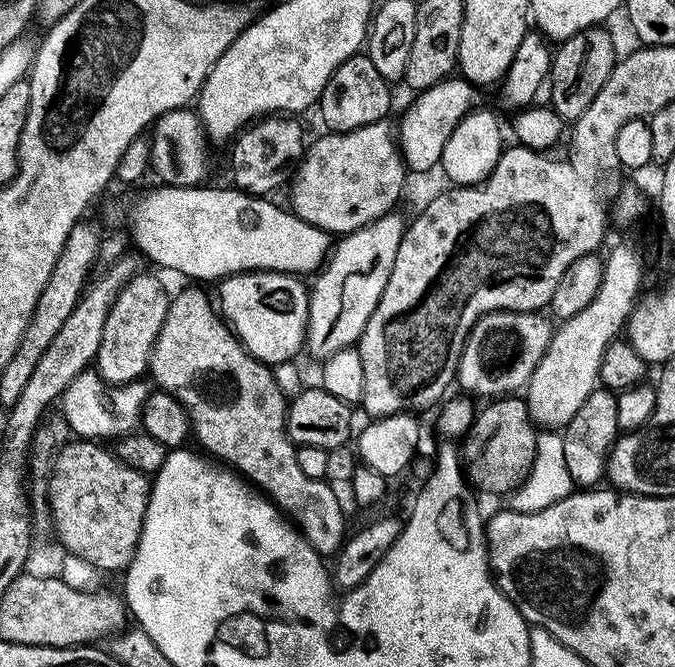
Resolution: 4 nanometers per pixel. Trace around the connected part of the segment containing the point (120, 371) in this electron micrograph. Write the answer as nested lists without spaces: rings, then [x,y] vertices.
[[[144,275],[133,276],[120,291],[102,330],[102,342],[96,351],[94,368],[109,386],[128,384],[131,380],[141,379],[148,372],[152,347],[168,313],[169,293],[164,293],[158,277]]]

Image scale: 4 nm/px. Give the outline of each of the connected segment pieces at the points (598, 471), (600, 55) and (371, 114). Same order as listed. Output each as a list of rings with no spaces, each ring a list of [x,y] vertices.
[[[598,386],[582,402],[578,414],[562,429],[562,447],[566,450],[566,470],[570,470],[573,485],[580,490],[592,490],[605,479],[608,466],[608,453],[618,439],[618,402],[617,393],[609,388]]]
[[[597,26],[579,32],[563,41],[553,53],[548,79],[549,103],[552,110],[566,122],[576,121],[589,108],[618,59],[614,40],[606,29]]]
[[[366,54],[346,58],[346,62],[330,74],[330,82],[326,82],[318,101],[320,120],[325,129],[328,132],[349,132],[385,119],[392,108],[392,92],[388,88],[391,88],[390,81],[378,74],[374,62],[370,62]]]

